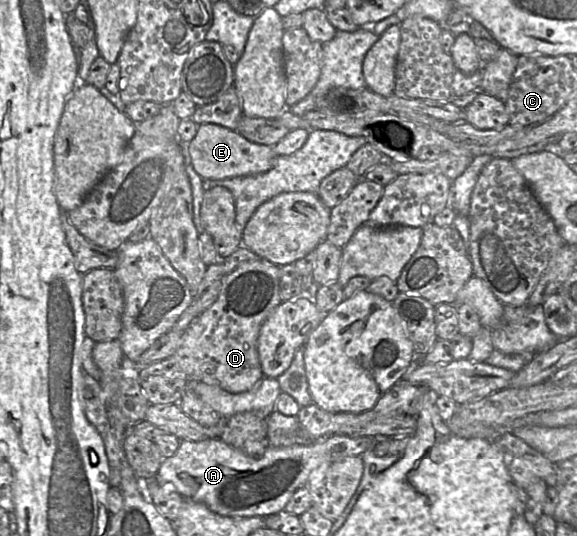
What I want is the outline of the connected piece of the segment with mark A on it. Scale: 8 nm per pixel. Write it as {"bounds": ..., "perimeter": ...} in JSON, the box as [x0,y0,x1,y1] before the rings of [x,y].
{"bounds":[156,435,374,518],"perimeter":[[[332,435],[311,444],[297,444],[288,447],[267,447],[261,457],[250,457],[221,439],[205,438],[199,442],[180,441],[174,456],[163,459],[156,482],[172,486],[184,499],[206,505],[214,513],[232,518],[267,517],[284,511],[292,495],[306,486],[310,473],[324,463],[334,463],[345,457],[361,457],[374,443],[374,437],[349,437]]]}

